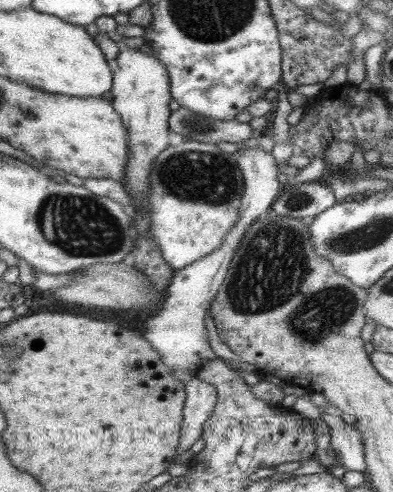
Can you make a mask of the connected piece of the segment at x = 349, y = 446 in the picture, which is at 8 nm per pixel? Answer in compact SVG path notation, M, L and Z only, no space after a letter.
M321 413L321 418L329 425L331 453L347 471L366 472L364 443L356 425L349 425L341 417Z

